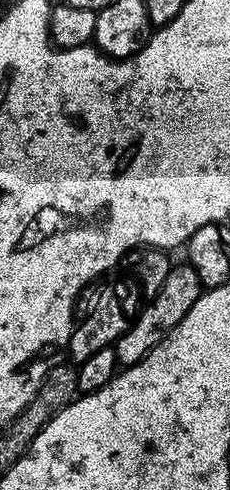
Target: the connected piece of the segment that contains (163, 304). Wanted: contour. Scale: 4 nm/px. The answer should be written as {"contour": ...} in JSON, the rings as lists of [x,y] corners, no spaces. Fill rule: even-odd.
{"contour":[[[175,264],[171,268],[168,279],[164,279],[164,287],[147,300],[150,302],[143,307],[142,314],[135,321],[133,318],[127,324],[124,335],[120,335],[120,339],[114,342],[112,348],[119,366],[135,365],[137,361],[143,361],[150,350],[155,349],[162,338],[178,326],[180,319],[188,315],[192,303],[196,303],[196,299],[204,291],[200,275],[196,275],[190,264],[181,264]]]}

